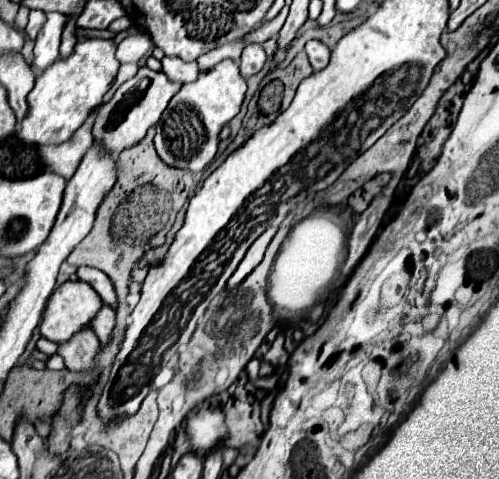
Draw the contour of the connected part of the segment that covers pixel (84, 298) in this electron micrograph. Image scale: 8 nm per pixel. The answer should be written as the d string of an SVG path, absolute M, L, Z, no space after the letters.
M66 281L62 287L58 287L54 291L54 295L48 301L48 307L46 307L42 323L40 323L40 334L52 343L66 343L78 331L82 331L84 327L90 325L90 321L96 317L100 307L102 307L102 299L88 283L84 283L84 281Z

